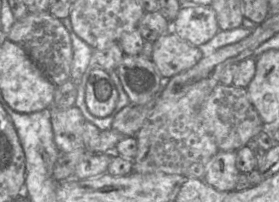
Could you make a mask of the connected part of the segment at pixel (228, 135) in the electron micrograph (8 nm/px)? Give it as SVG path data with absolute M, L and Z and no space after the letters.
M217 84L200 106L200 117L221 151L237 151L263 129L263 121L250 101L246 88Z

